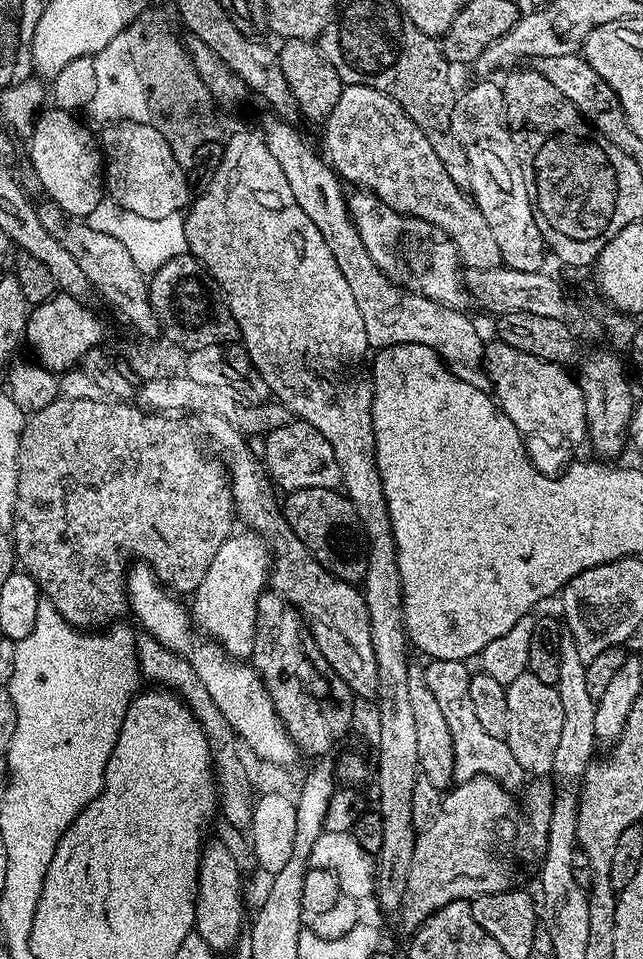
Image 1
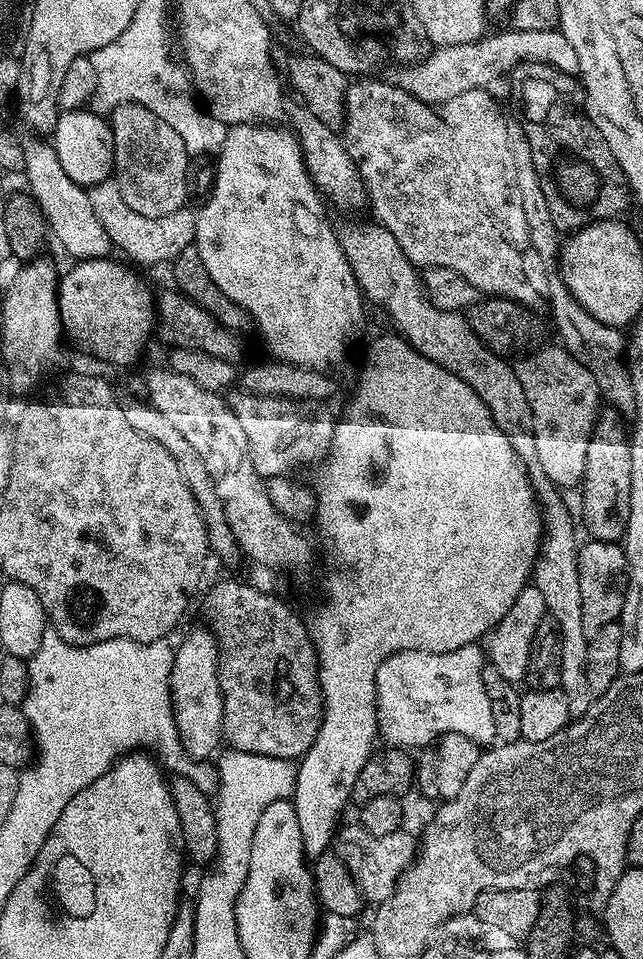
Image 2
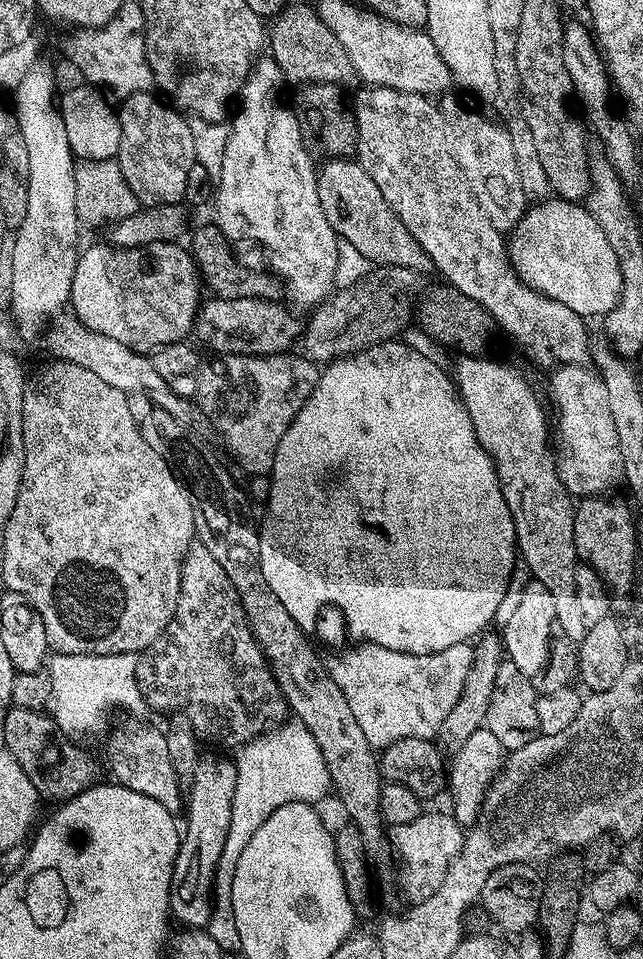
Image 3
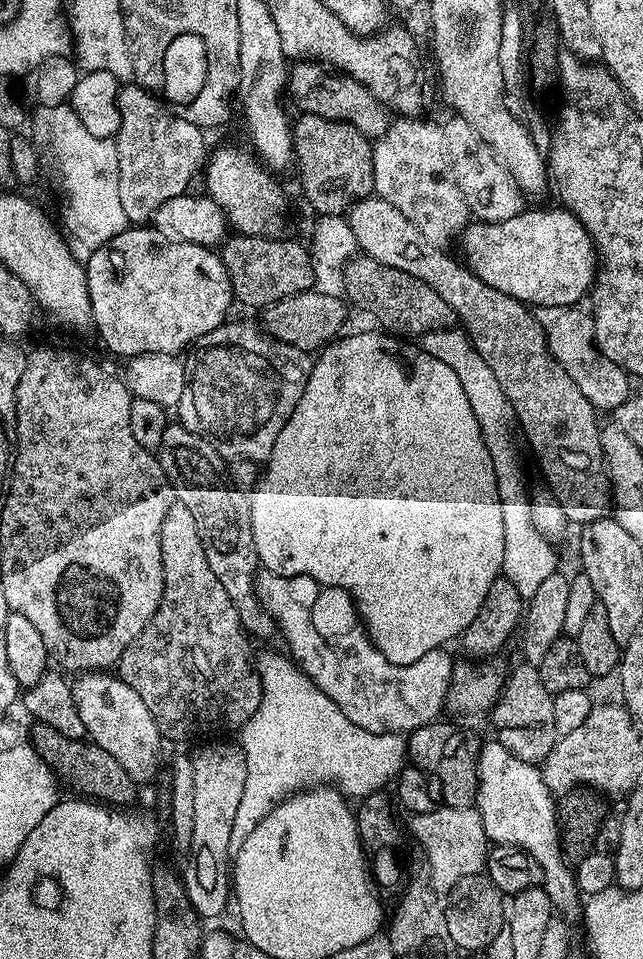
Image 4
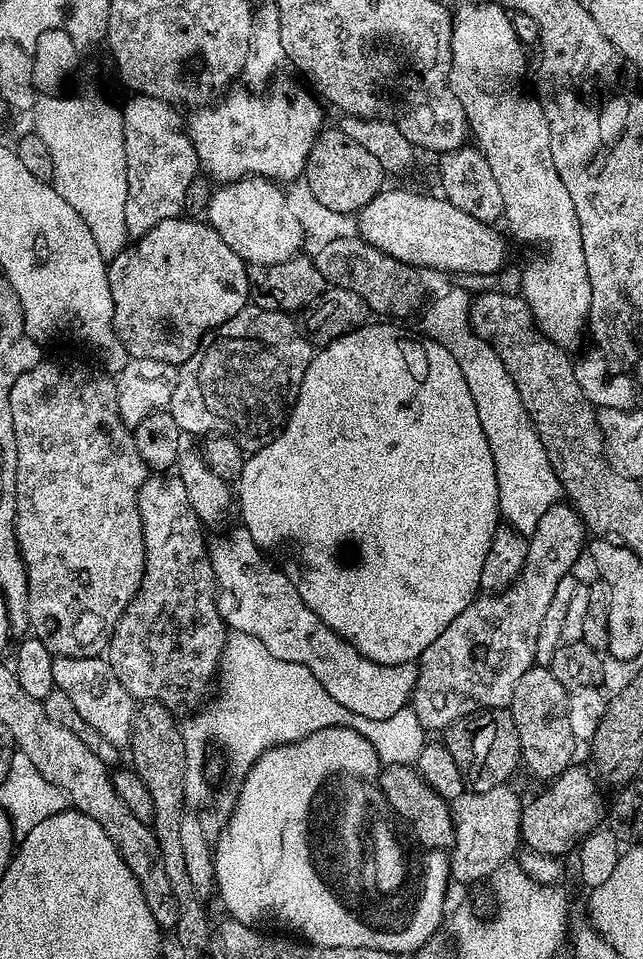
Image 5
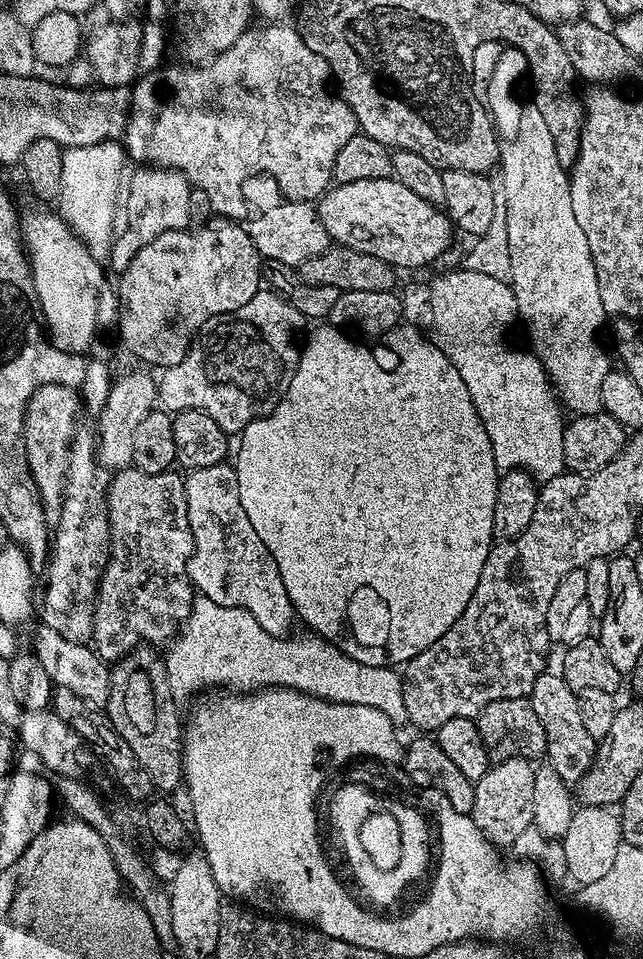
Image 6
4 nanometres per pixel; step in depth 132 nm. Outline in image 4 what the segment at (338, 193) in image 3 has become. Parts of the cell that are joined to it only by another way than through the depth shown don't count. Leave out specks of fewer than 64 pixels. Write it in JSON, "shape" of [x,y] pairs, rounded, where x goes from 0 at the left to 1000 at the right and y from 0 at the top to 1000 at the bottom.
{"shape":[[[568,204],[541,218],[538,228],[565,266],[653,290],[703,320],[737,365],[768,386],[768,394],[774,394],[774,403],[781,403],[796,424],[801,441],[807,449],[815,449],[834,474],[834,484],[852,504],[851,512],[874,528],[885,547],[907,548],[941,541],[952,530],[952,514],[933,464],[936,442],[927,439],[928,426],[852,368],[832,324],[806,311],[756,298],[726,275],[695,267],[686,255],[669,252],[619,215],[607,215],[593,204]]]}

